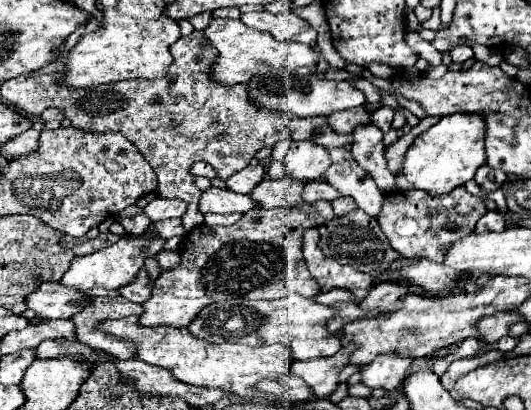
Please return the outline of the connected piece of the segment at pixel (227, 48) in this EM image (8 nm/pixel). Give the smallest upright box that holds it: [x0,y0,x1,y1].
[204,19,318,85]

